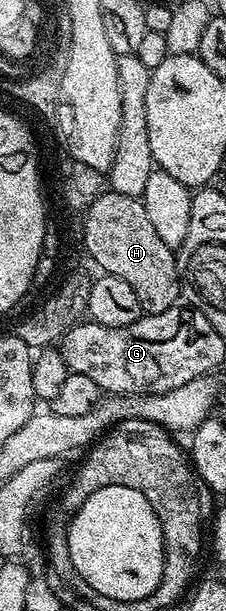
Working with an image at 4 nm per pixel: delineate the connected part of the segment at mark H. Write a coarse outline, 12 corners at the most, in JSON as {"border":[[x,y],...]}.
{"border":[[106,190],[82,244],[143,313],[179,303],[175,249],[139,197]]}

